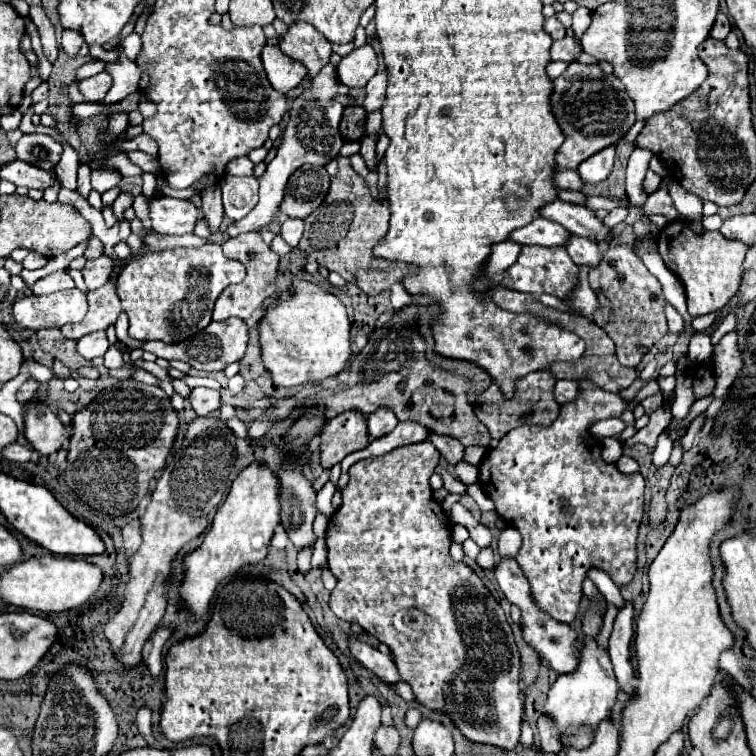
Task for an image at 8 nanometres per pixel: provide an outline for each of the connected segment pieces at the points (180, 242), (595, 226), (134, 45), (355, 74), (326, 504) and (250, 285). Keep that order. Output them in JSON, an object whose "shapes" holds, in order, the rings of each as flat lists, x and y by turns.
{"shapes":[[[193,233,187,235,149,235,143,239,145,251,159,251,159,249,175,249,175,247,201,247,205,239,195,237]],[[559,199,545,205,541,209,541,217,555,221,555,223,563,225,567,231,571,231,579,237,593,239,597,243,609,239,609,235,611,235,611,229,605,227,601,219,597,219,595,211,591,211,587,207,565,203,565,201,559,201]],[[135,32,131,33,124,39,123,46,126,56,135,61,142,49,141,36]],[[371,45,353,49,347,57,341,59,337,67,339,81,347,87,365,87,367,81,377,73,377,55]],[[329,481,319,493,317,493,317,509,323,513,323,515,333,515,335,507,331,505,331,497,335,493,335,485]],[[249,233,249,235,239,235,235,239,229,239,227,243,223,243,223,255,229,259,239,259,245,265,247,275,241,283,229,285,223,289,223,293,215,303,213,319,215,321,225,321,229,317,249,319,251,313,259,309,263,301,275,293,275,279,279,275,279,255,273,253,267,243,263,243,259,233]]]}

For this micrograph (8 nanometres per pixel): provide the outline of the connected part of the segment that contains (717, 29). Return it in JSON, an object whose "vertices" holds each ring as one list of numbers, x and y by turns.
{"vertices":[[719,13,717,19,715,19,715,25,713,25,713,29,711,29,711,37,713,37,713,39,725,39,725,37,729,35,729,31,731,31,731,23,729,23,727,15]]}

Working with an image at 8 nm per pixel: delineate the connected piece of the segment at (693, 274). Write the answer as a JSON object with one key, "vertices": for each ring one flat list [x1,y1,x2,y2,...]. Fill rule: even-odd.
{"vertices":[[685,219,669,223,659,233,657,243,665,265,681,279,685,287,687,309,691,317,719,311,737,293,743,275,743,259,747,253,743,243,729,241,719,231,707,231,703,235,695,235,691,231,689,221]]}

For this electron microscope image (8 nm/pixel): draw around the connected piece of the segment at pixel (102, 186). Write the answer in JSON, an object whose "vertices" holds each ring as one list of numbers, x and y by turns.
{"vertices":[[93,171,91,173,91,185,97,193,105,193,105,191,117,187,119,179,121,179,121,175,115,171]]}

